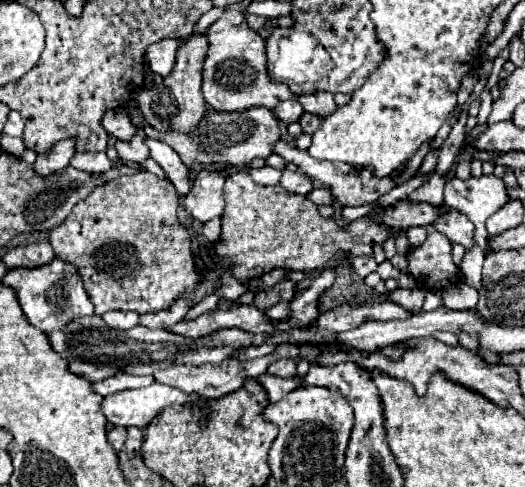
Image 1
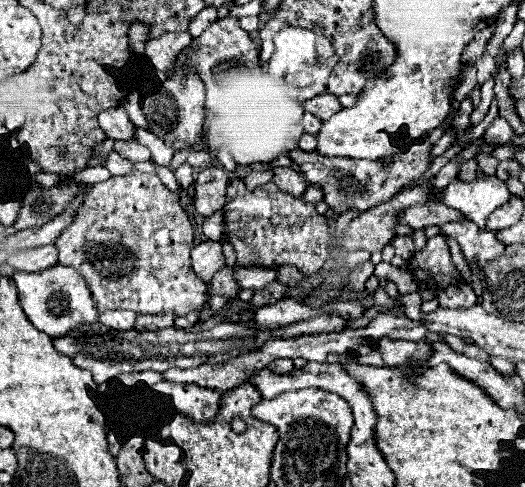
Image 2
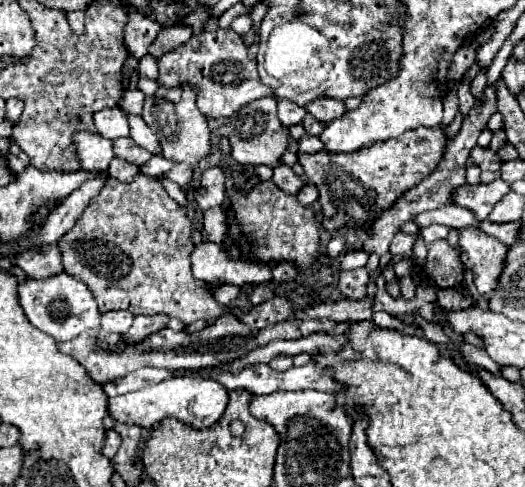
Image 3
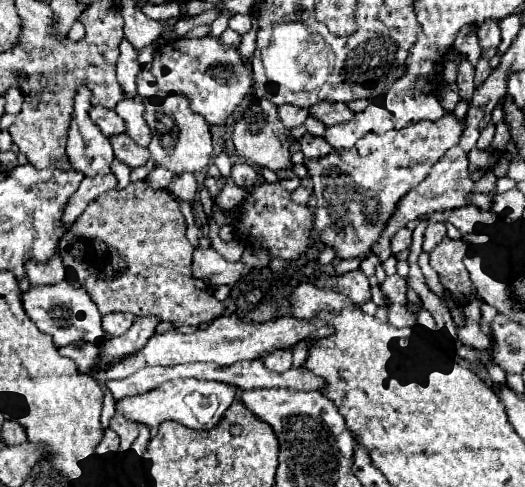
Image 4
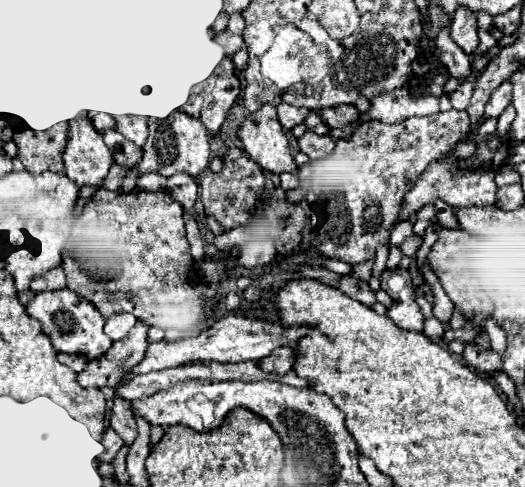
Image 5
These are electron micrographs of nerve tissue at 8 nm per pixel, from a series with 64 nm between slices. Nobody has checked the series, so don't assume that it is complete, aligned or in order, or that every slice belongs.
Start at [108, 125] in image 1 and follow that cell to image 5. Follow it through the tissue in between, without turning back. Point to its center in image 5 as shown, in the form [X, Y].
[101, 119]

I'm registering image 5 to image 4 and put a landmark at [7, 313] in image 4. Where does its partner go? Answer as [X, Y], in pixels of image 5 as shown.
[8, 317]

